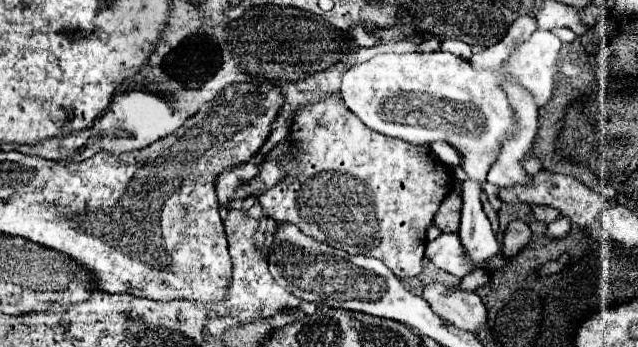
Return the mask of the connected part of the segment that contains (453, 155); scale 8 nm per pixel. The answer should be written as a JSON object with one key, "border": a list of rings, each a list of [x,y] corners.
{"border":[[[436,141],[436,143],[432,143],[432,151],[434,151],[436,157],[440,157],[446,165],[452,165],[452,167],[458,167],[458,165],[460,165],[460,153],[458,153],[456,147],[452,147],[450,143]]]}

